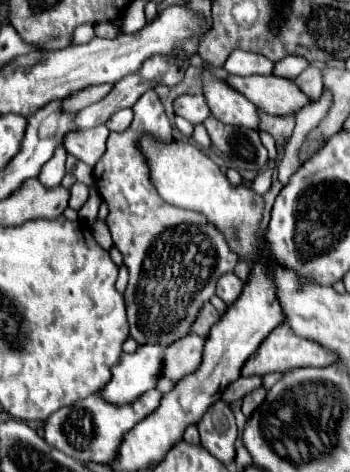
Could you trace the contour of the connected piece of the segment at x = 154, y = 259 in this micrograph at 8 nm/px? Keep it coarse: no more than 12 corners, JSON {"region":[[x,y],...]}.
{"region":[[156,92],[108,136],[94,184],[130,270],[130,336],[190,332],[238,258],[166,204],[136,140],[172,138]]}

